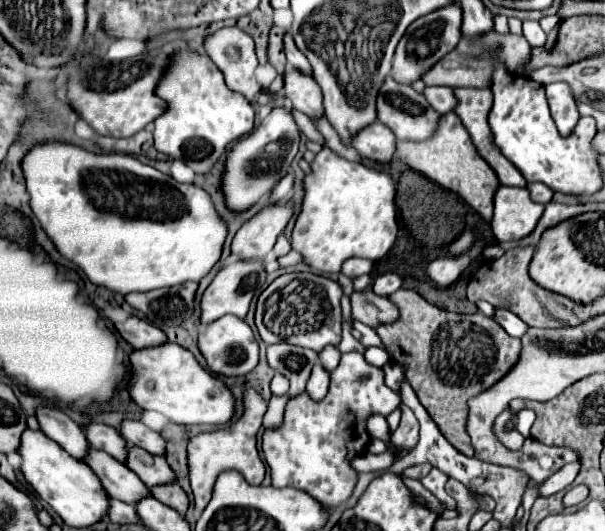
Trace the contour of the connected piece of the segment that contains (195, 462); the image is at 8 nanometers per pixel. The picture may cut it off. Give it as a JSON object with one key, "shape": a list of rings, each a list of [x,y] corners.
{"shape":[[[247,388],[243,392],[243,416],[237,422],[231,422],[225,428],[217,428],[217,430],[203,432],[203,434],[189,438],[189,444],[187,444],[189,482],[191,482],[197,512],[205,510],[205,506],[211,498],[213,484],[223,470],[239,470],[243,474],[243,478],[255,486],[263,482],[265,464],[261,462],[259,452],[257,452],[257,432],[261,428],[261,420],[263,420],[265,412],[267,412],[267,400],[263,400],[257,390]]]}

